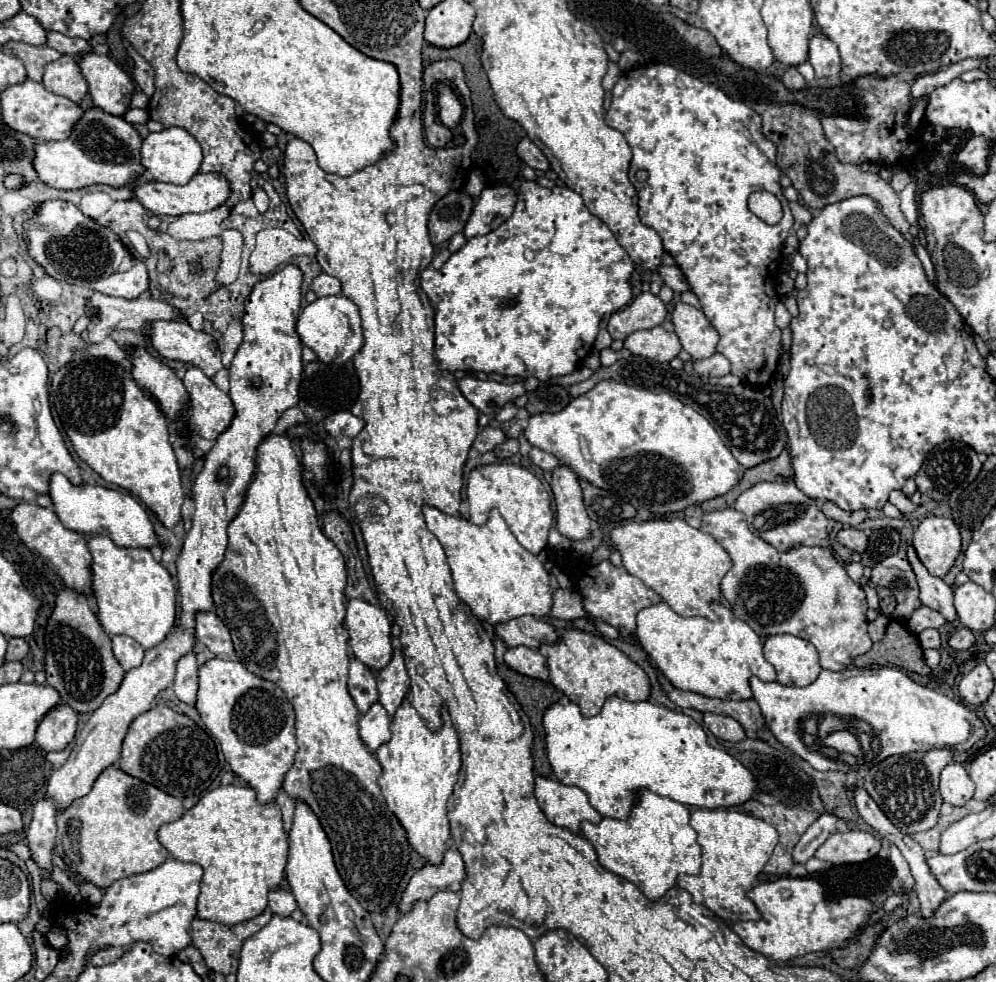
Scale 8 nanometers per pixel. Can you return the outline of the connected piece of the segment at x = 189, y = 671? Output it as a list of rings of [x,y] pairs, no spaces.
[[[194,652],[184,654],[178,662],[176,662],[176,678],[172,684],[176,696],[194,706],[196,704],[196,690],[198,690],[198,664],[196,664],[196,656]]]

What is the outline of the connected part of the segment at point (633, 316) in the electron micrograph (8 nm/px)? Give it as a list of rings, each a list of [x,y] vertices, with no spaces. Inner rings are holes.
[[[642,292],[626,308],[614,312],[608,320],[608,332],[614,340],[624,340],[636,330],[648,330],[662,324],[666,318],[666,304],[652,292]]]

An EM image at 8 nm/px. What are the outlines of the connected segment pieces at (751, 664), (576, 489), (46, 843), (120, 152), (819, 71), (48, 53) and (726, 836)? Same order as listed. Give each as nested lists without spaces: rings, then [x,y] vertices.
[[[658,602],[648,608],[642,608],[636,616],[636,638],[638,638],[640,646],[652,658],[656,668],[660,668],[660,672],[676,688],[688,690],[688,692],[700,692],[704,696],[712,696],[712,698],[720,698],[720,700],[746,700],[752,696],[752,690],[748,684],[750,676],[758,676],[760,680],[768,682],[768,680],[776,678],[776,672],[762,654],[760,636],[744,620],[734,616],[734,612],[730,608],[726,608],[724,604],[712,602],[710,606],[720,616],[718,622],[712,622],[702,616],[690,616],[690,618],[678,616],[666,602]]]
[[[568,466],[552,472],[552,492],[556,500],[556,528],[570,540],[586,540],[592,536],[590,518],[584,508],[578,476]]]
[[[40,798],[34,804],[32,822],[26,832],[26,844],[40,868],[52,868],[52,850],[56,838],[56,806],[52,798]]]
[[[88,108],[74,124],[72,134],[60,142],[38,142],[34,148],[32,166],[38,178],[58,190],[78,190],[92,184],[126,186],[136,172],[144,172],[140,164],[142,138],[122,116],[112,116],[102,108]]]
[[[824,34],[810,38],[810,58],[808,58],[808,62],[814,66],[818,78],[836,76],[842,68],[836,44]]]
[[[8,42],[4,46],[4,52],[10,56],[16,56],[24,62],[28,78],[34,82],[42,82],[42,74],[44,74],[44,66],[52,60],[58,60],[60,54],[48,46],[32,46],[32,44],[24,44],[24,42]]]
[[[698,808],[690,814],[690,826],[698,832],[702,868],[698,876],[680,874],[676,884],[688,890],[698,904],[706,904],[726,924],[734,924],[738,920],[760,920],[760,912],[754,902],[746,898],[746,892],[754,886],[756,876],[762,872],[778,844],[776,828],[762,818],[728,808]]]

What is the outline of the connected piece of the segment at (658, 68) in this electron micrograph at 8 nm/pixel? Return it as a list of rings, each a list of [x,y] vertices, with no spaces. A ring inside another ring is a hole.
[[[652,64],[652,66],[642,66],[642,68],[634,68],[634,70],[628,70],[620,76],[620,80],[616,82],[614,90],[612,90],[612,104],[610,104],[610,110],[606,112],[606,124],[620,130],[630,148],[632,148],[632,162],[630,162],[630,170],[628,170],[628,178],[630,182],[634,184],[636,192],[638,192],[638,214],[642,218],[642,222],[650,228],[654,228],[660,236],[662,236],[662,244],[664,244],[664,250],[678,262],[678,268],[684,272],[688,284],[690,284],[690,290],[696,294],[696,298],[700,300],[702,304],[702,312],[706,314],[706,318],[710,320],[710,324],[716,328],[716,332],[720,334],[720,342],[716,346],[716,352],[724,354],[730,364],[732,364],[732,374],[738,376],[744,384],[750,384],[750,386],[756,386],[756,388],[764,388],[770,384],[770,378],[776,374],[778,370],[778,360],[782,356],[782,330],[774,324],[774,308],[776,304],[780,302],[780,296],[776,294],[776,276],[778,276],[778,260],[780,260],[780,252],[782,252],[782,244],[794,224],[794,218],[792,218],[792,212],[790,212],[790,206],[788,206],[788,200],[784,198],[782,194],[782,188],[780,188],[780,168],[776,166],[774,162],[774,154],[776,154],[776,146],[766,140],[760,132],[762,124],[760,124],[760,116],[752,110],[751,106],[747,102],[740,102],[740,100],[732,100],[730,96],[726,96],[716,84],[706,84],[670,64]],[[644,170],[648,174],[646,180],[640,180],[638,178],[638,172]],[[758,190],[768,190],[772,192],[780,202],[782,202],[782,210],[784,210],[784,216],[778,224],[770,226],[766,224],[764,220],[760,220],[756,214],[752,214],[748,210],[748,196],[752,192],[758,192]]]

